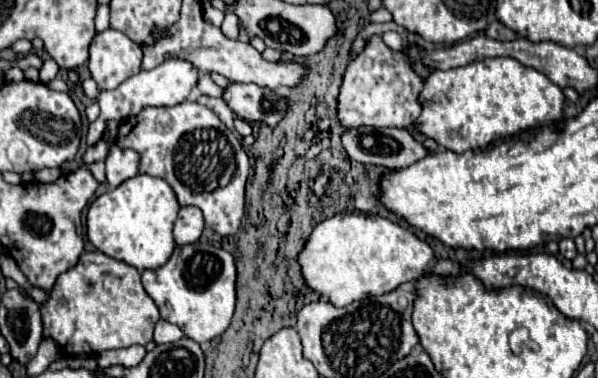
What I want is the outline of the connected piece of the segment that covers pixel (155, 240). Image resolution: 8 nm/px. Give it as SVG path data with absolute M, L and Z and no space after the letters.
M136 175L94 199L86 215L86 235L98 251L112 259L124 261L138 271L158 269L174 251L176 243L172 237L172 225L178 217L178 209L176 195L164 179Z

